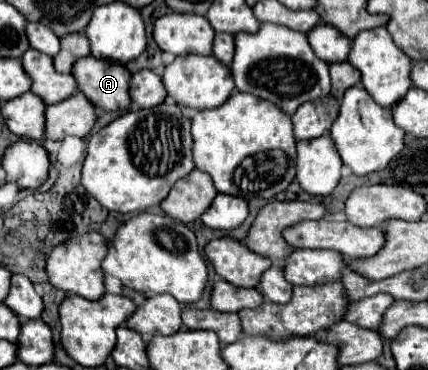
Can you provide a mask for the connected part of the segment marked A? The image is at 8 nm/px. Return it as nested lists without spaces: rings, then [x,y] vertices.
[[[89,55],[73,65],[73,75],[79,83],[79,91],[85,93],[95,107],[105,111],[129,109],[131,73],[121,63],[109,63],[109,59]]]

